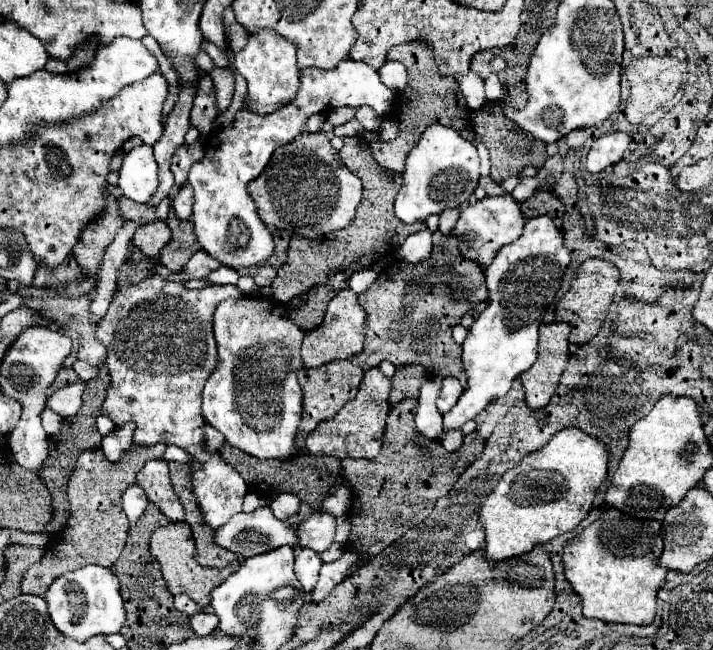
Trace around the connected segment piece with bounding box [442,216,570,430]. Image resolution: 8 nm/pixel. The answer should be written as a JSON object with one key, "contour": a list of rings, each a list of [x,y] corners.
{"contour":[[[538,216],[538,218],[530,218],[524,226],[524,234],[516,242],[506,244],[496,254],[492,266],[488,266],[484,270],[488,292],[490,292],[488,306],[470,326],[468,336],[462,344],[464,346],[462,360],[464,360],[464,368],[468,374],[468,388],[464,390],[458,404],[444,416],[444,424],[442,424],[444,430],[462,428],[468,420],[478,416],[486,408],[486,404],[504,396],[510,390],[514,378],[520,376],[524,370],[528,370],[534,364],[536,354],[538,354],[536,348],[538,348],[538,328],[542,324],[542,314],[548,308],[548,304],[554,302],[568,264],[570,264],[570,252],[564,244],[562,232],[554,226],[550,216]]]}

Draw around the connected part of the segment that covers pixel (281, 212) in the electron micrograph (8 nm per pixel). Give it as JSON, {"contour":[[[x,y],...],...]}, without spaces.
{"contour":[[[302,132],[296,140],[272,154],[264,172],[250,182],[248,192],[252,194],[264,224],[304,238],[318,238],[326,232],[340,230],[354,220],[358,200],[362,198],[362,182],[342,166],[338,150],[330,146],[324,132]]]}

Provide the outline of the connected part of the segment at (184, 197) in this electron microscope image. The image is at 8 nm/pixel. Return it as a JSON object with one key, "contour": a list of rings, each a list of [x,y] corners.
{"contour":[[[188,182],[184,186],[180,186],[176,194],[172,194],[172,208],[178,214],[178,218],[182,218],[182,220],[190,218],[192,202],[194,202],[194,192]]]}

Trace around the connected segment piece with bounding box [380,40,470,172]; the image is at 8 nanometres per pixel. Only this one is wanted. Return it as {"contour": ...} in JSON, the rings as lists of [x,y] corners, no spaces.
{"contour":[[[406,42],[400,46],[390,48],[388,52],[390,60],[398,60],[406,66],[408,70],[408,86],[402,94],[398,96],[406,96],[400,100],[400,134],[394,142],[384,144],[380,154],[386,162],[380,162],[380,166],[392,170],[392,172],[402,172],[404,170],[404,160],[408,156],[408,152],[412,150],[412,146],[418,142],[418,138],[422,136],[422,132],[434,124],[440,122],[444,126],[452,126],[456,130],[462,130],[464,126],[470,124],[470,112],[466,108],[466,120],[462,118],[462,110],[460,110],[460,92],[458,92],[458,84],[454,78],[450,76],[442,76],[438,72],[438,66],[434,62],[434,52],[432,46],[426,42]]]}

